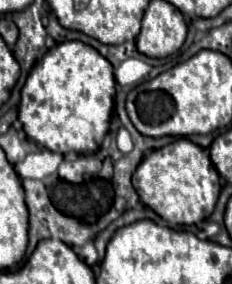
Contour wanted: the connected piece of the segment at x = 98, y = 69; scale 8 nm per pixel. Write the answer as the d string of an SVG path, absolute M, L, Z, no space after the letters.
M66 40L46 50L32 66L18 104L18 118L34 142L60 154L96 150L108 132L114 108L116 80L112 64L92 46Z

